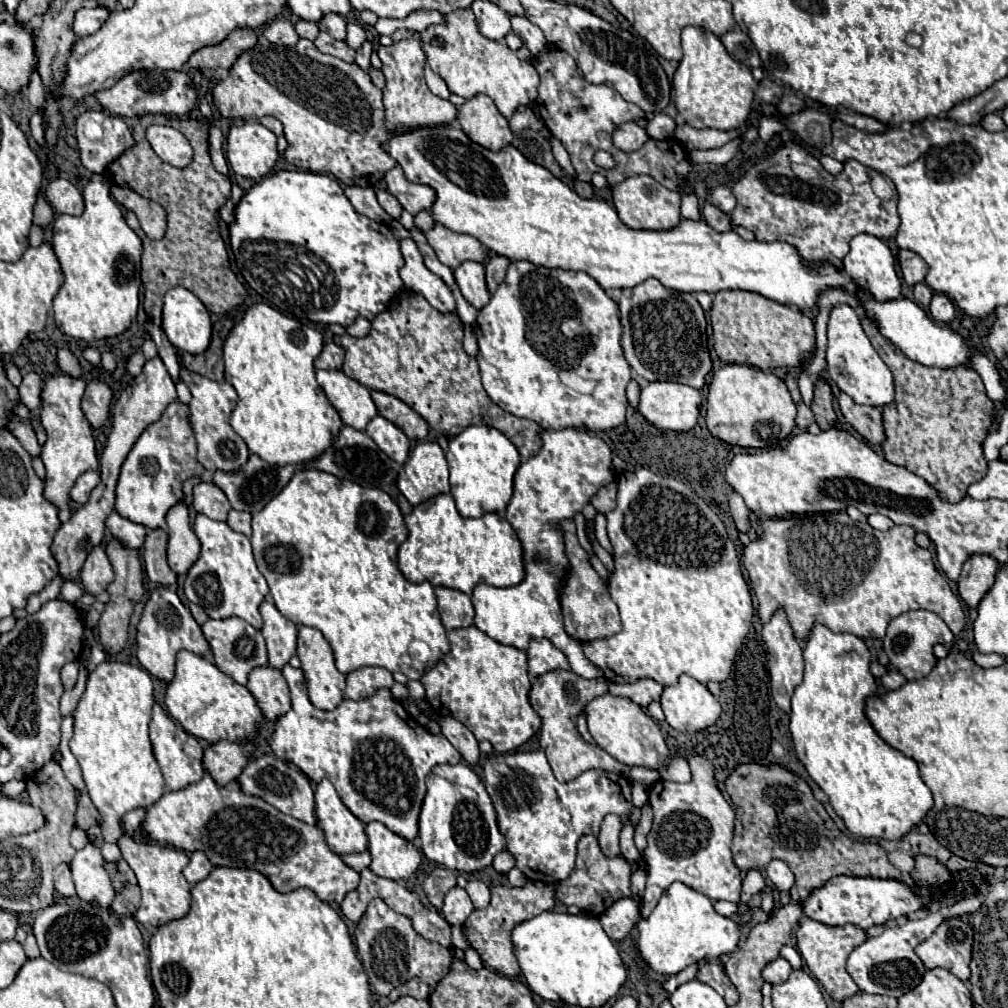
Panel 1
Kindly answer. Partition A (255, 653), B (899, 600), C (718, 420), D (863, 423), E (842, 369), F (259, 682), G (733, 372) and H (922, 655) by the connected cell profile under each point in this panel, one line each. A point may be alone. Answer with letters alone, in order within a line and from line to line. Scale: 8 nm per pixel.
A
B
C G
D
E
F
H

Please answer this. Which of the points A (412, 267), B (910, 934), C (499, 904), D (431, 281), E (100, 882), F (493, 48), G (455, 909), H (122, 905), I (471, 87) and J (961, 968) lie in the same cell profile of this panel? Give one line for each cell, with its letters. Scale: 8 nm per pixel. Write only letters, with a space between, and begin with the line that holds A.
A D
B
C
E
F I
G
H
J

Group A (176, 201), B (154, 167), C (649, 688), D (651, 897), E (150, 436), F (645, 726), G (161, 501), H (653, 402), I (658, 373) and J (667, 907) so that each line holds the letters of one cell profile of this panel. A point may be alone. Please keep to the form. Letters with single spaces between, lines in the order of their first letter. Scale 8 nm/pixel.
A B
C
D
E G
F
H
I
J

